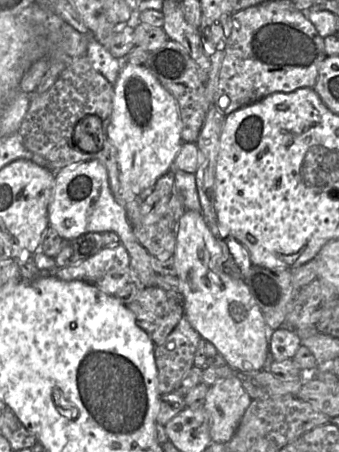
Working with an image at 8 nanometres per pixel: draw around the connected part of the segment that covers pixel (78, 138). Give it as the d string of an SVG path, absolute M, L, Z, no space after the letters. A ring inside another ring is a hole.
M86 116L74 128L73 145L85 154L99 153L105 149L104 134L108 136L107 130L108 125L102 126L97 116Z

